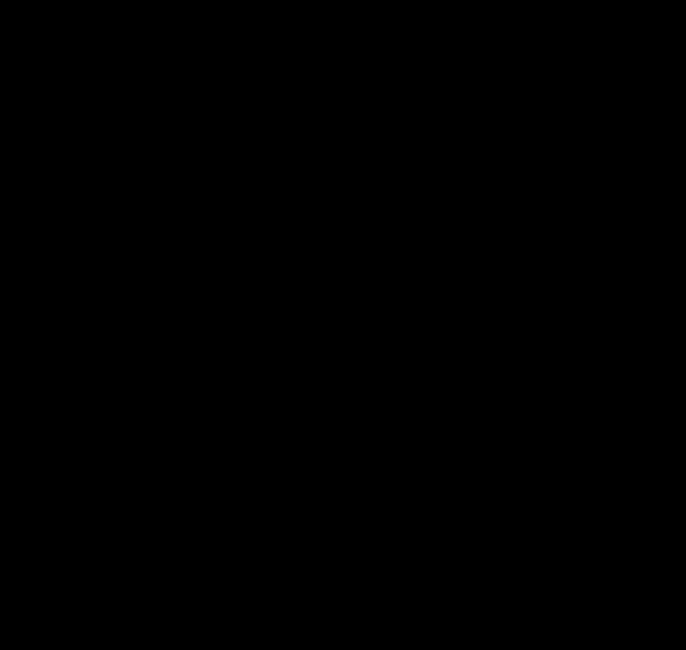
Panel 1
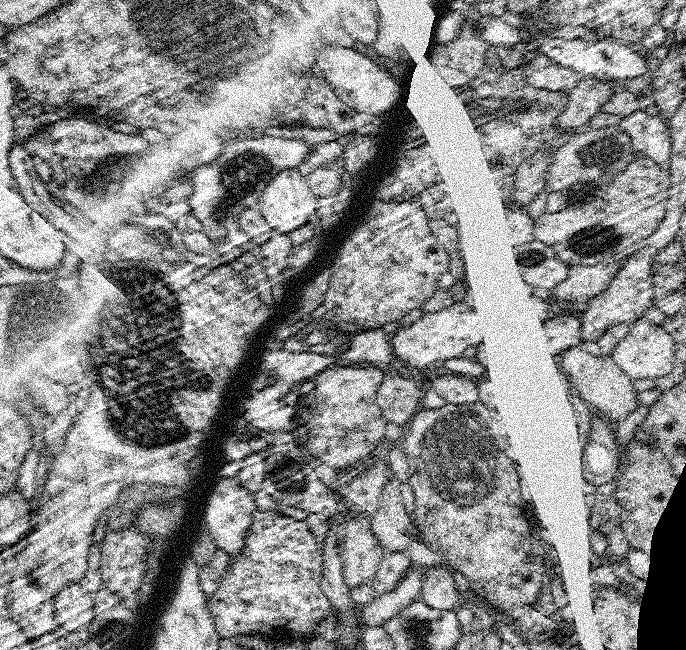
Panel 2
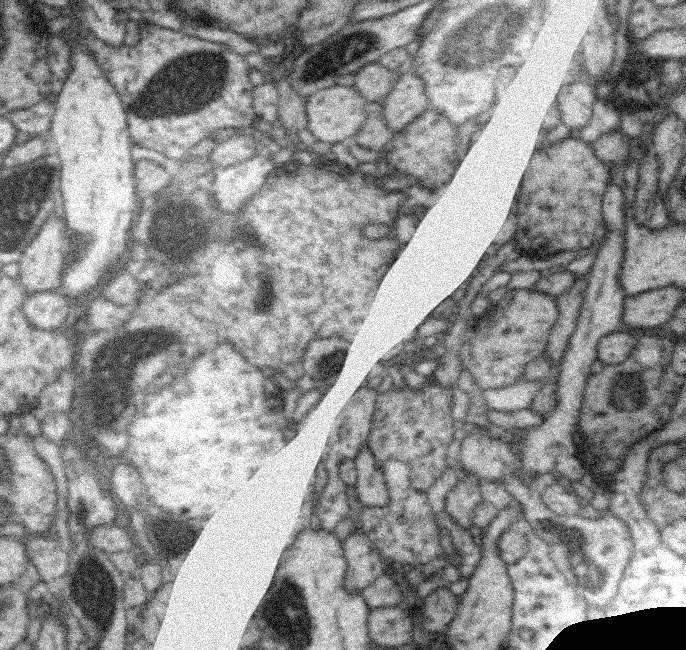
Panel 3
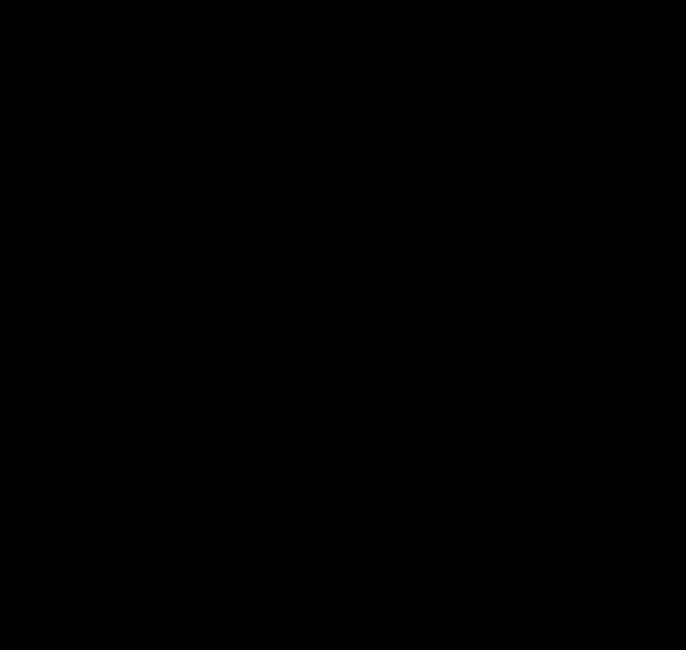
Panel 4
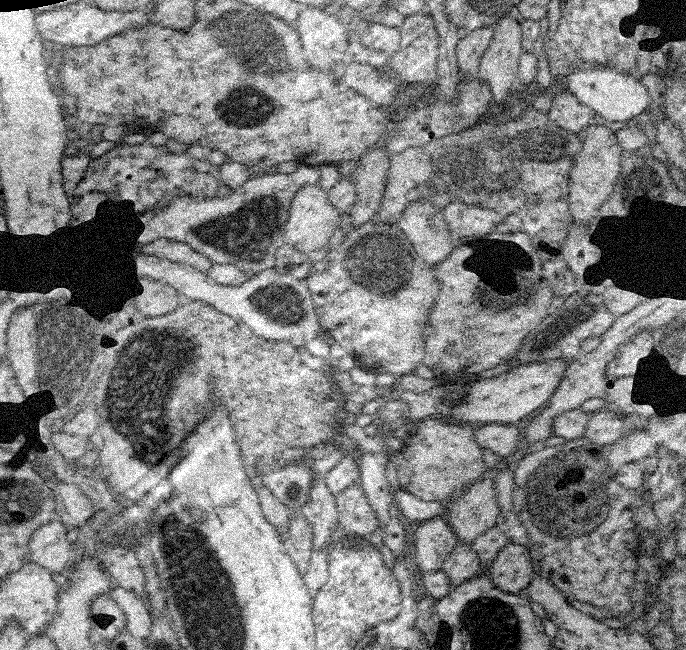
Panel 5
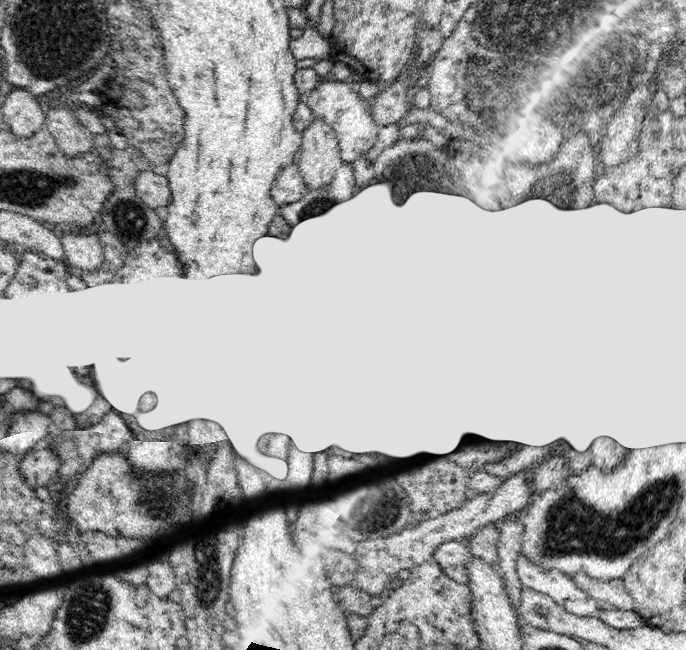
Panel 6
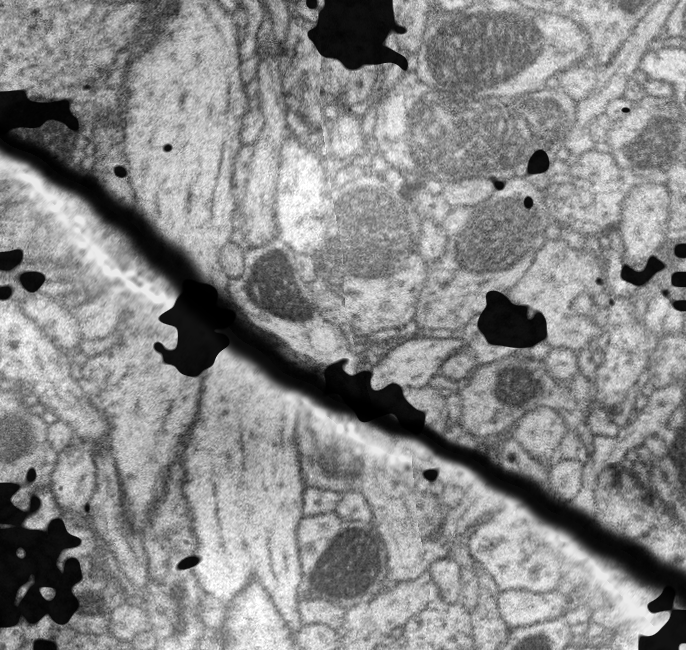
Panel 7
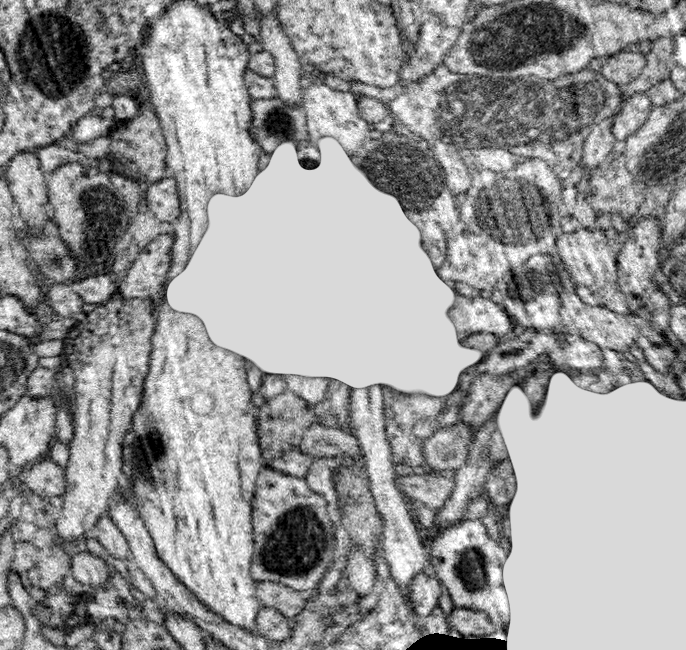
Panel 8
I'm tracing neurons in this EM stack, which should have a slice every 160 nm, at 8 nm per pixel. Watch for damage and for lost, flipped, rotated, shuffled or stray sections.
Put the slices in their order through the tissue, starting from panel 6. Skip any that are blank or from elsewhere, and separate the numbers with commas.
6, 7, 8, 5, 2, 3

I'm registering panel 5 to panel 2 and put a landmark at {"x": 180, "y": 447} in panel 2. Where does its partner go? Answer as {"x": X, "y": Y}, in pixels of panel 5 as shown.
{"x": 195, "y": 461}

